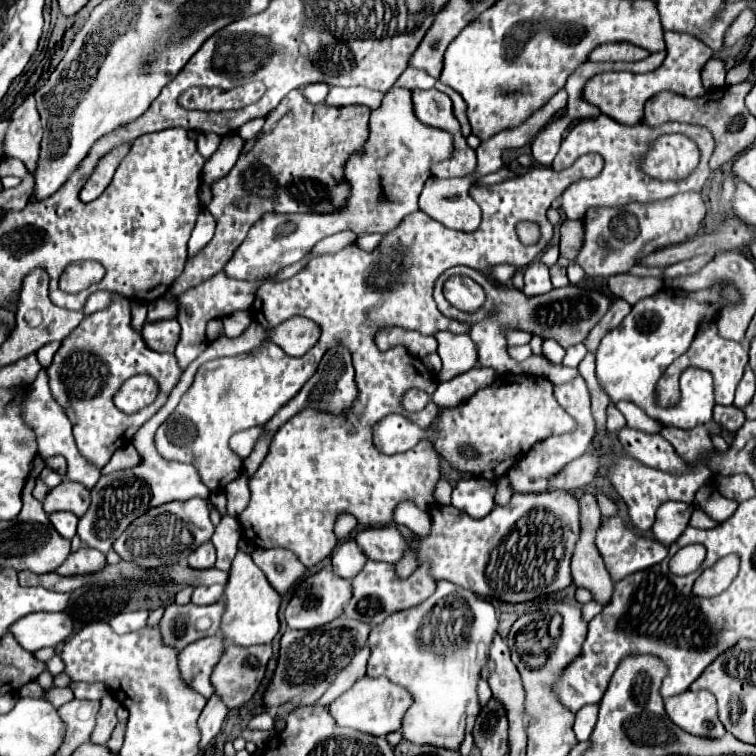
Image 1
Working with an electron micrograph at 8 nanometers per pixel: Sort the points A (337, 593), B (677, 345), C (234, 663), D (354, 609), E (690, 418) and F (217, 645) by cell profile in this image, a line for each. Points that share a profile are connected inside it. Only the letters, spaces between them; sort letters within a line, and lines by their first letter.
A
B E
C
D
F

